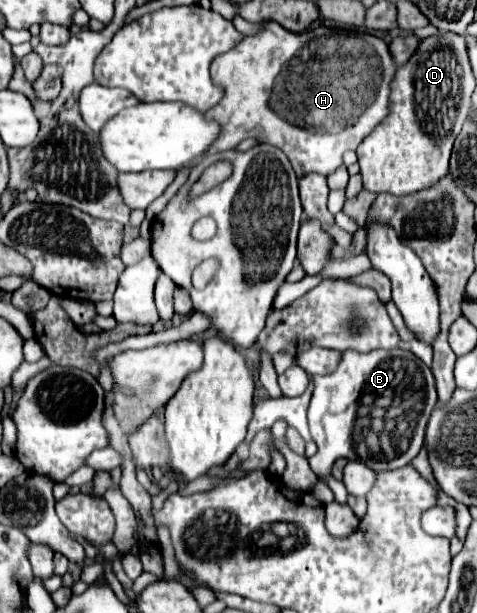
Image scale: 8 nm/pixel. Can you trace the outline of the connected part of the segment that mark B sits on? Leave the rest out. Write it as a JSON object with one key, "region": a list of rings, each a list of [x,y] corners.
{"region":[[[374,349],[368,353],[344,351],[342,361],[334,373],[314,377],[314,393],[308,409],[308,423],[318,453],[310,457],[310,467],[316,475],[330,475],[332,463],[338,457],[362,461],[374,471],[400,469],[408,465],[422,449],[424,429],[436,405],[436,387],[430,367],[426,367],[414,353],[404,349]]]}

